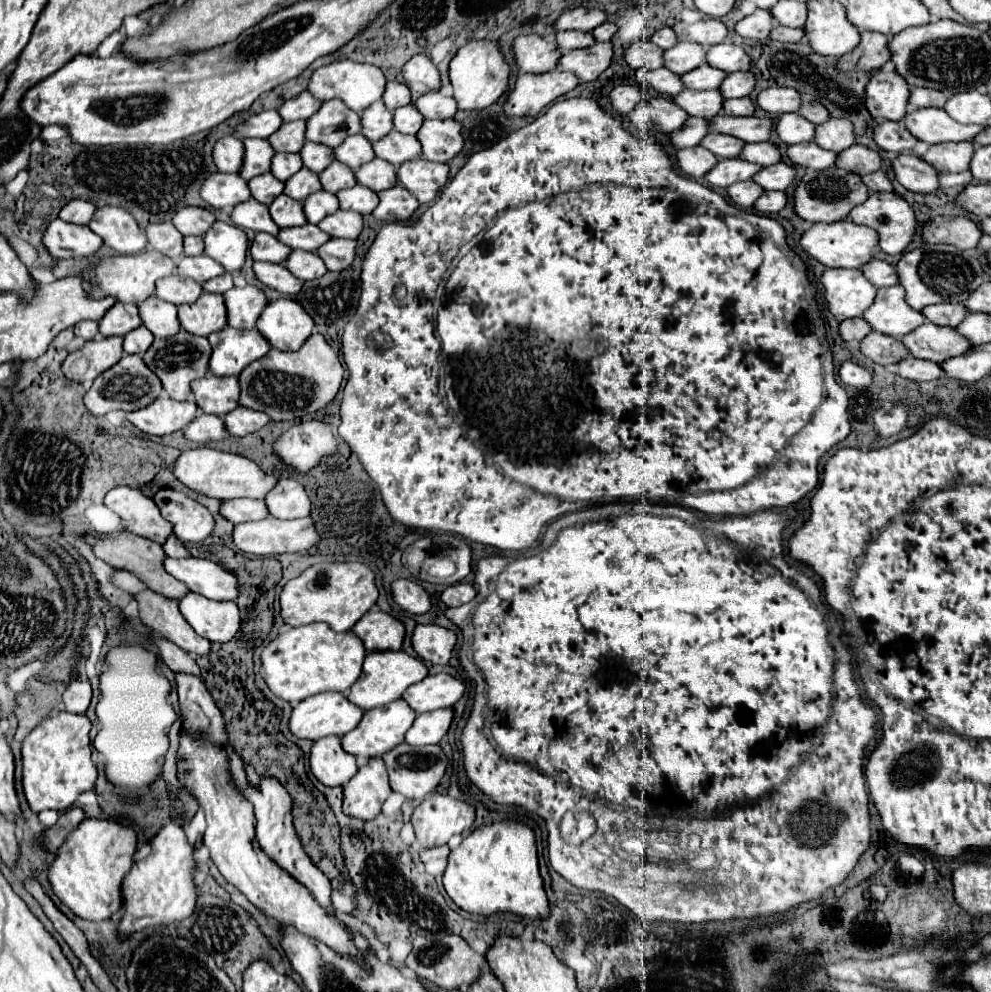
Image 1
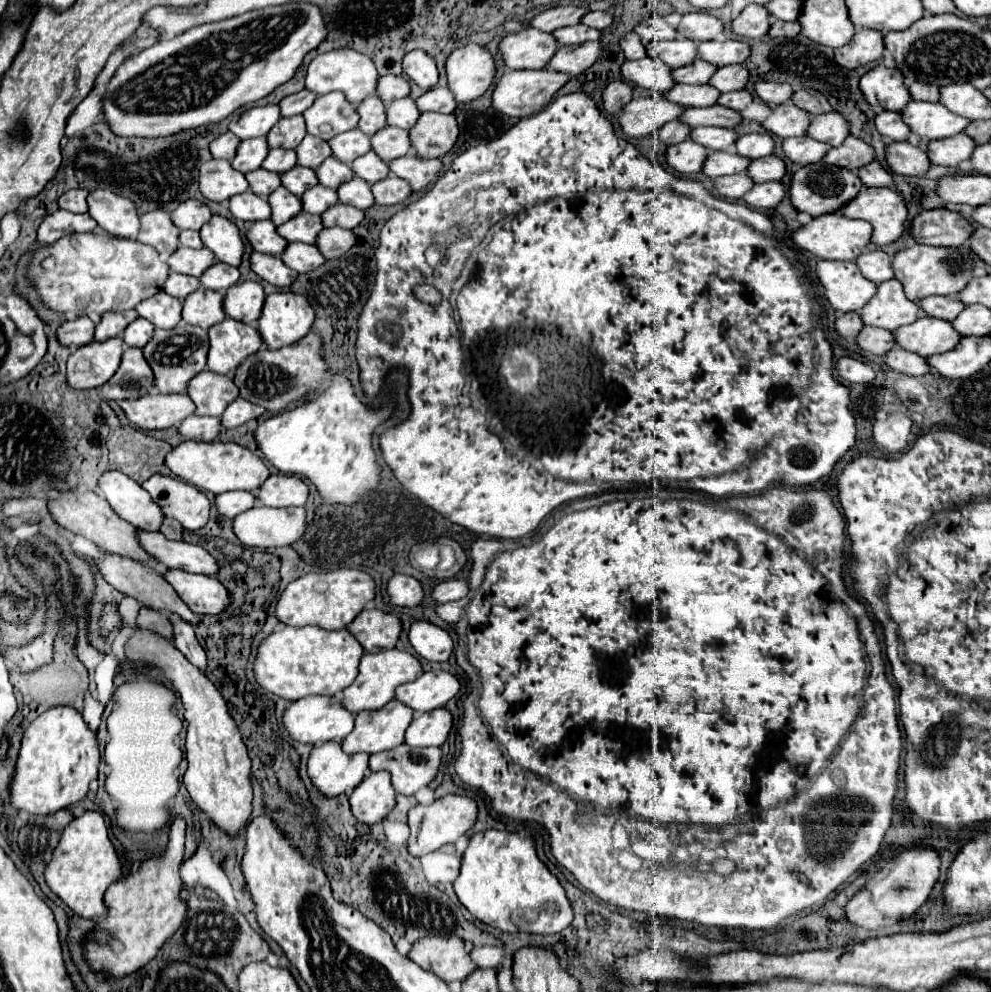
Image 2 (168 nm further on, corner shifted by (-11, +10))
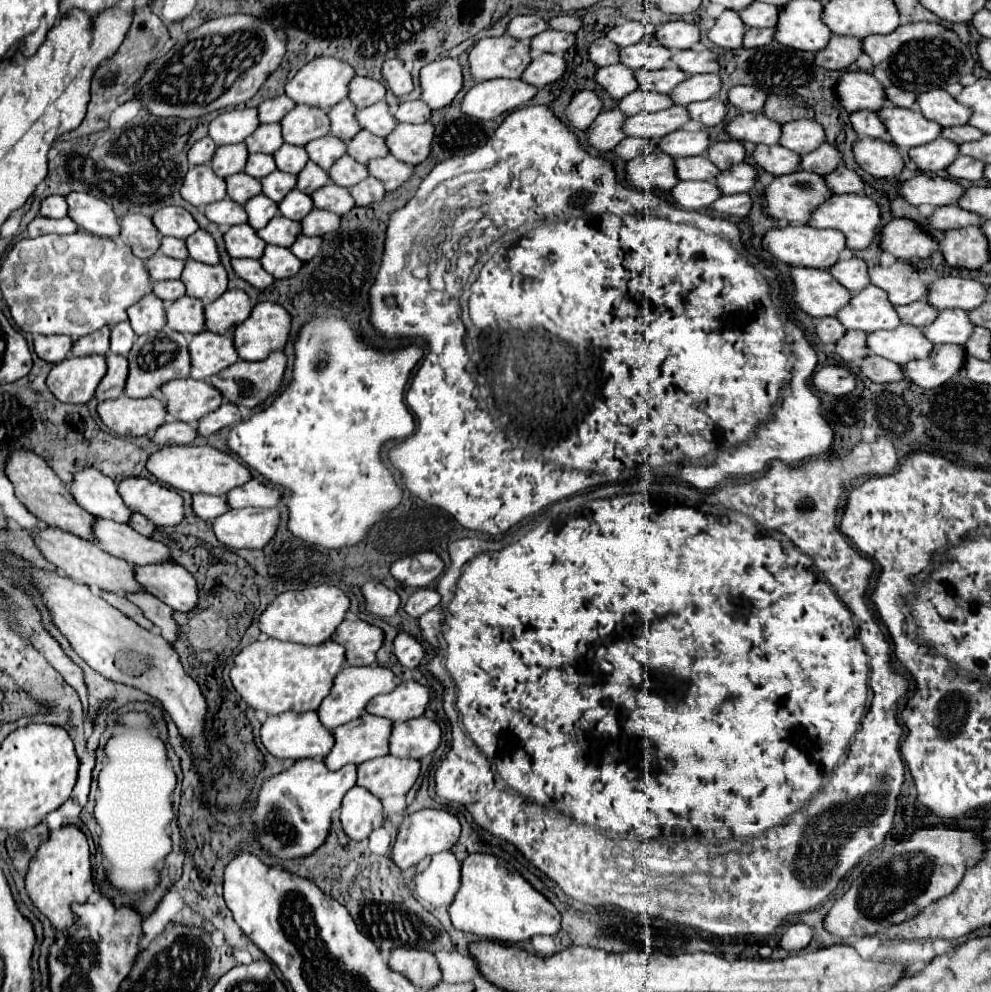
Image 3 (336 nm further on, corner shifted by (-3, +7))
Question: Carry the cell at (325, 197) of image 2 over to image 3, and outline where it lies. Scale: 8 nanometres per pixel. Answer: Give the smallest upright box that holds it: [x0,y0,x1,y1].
[279,190,313,220]

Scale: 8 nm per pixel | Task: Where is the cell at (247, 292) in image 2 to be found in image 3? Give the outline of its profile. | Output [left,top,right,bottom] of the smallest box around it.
[205,290,251,334]

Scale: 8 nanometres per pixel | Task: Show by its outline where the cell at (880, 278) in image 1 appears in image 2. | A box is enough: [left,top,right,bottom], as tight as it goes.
[857,251,895,283]

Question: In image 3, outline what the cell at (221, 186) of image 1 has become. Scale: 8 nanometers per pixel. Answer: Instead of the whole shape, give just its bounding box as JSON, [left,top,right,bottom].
[181,164,225,208]

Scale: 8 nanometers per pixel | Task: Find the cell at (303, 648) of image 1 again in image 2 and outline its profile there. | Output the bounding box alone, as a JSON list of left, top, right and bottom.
[253,625,363,701]

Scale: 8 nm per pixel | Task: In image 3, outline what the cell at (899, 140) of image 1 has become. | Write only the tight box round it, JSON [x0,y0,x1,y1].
[849,110,885,138]

